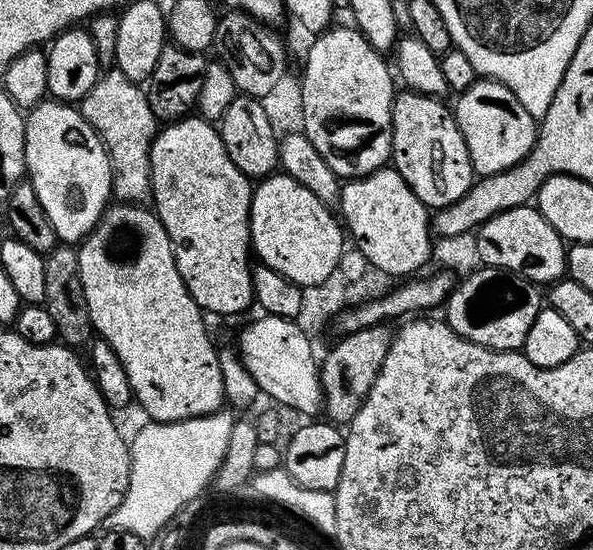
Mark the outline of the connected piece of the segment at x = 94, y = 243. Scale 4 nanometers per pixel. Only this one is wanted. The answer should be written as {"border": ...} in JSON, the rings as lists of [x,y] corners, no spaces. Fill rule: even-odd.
{"border":[[[113,202],[105,211],[104,216],[97,221],[95,229],[79,244],[78,252],[77,261],[80,266],[81,285],[85,293],[86,305],[89,307],[89,317],[95,334],[106,340],[110,349],[114,349],[118,361],[122,361],[122,369],[126,369],[126,377],[132,386],[135,402],[137,404],[140,402],[141,409],[148,414],[147,418],[157,423],[172,423],[219,412],[226,403],[222,369],[220,368],[221,352],[216,351],[211,337],[208,336],[208,327],[204,324],[205,312],[194,301],[194,297],[190,297],[190,293],[178,273],[178,265],[174,261],[174,253],[172,252],[172,242],[155,210],[135,203]]]}

